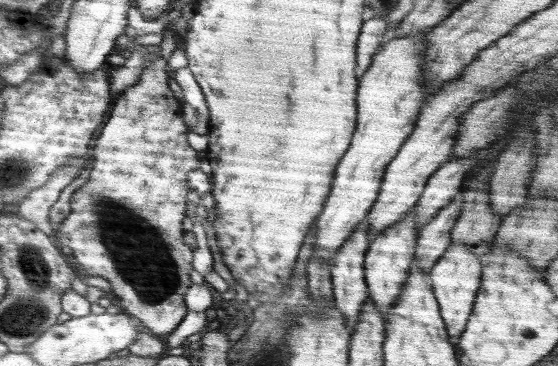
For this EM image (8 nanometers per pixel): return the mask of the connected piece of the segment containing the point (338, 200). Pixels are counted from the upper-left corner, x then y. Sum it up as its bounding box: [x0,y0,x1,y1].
[313,28,431,260]

